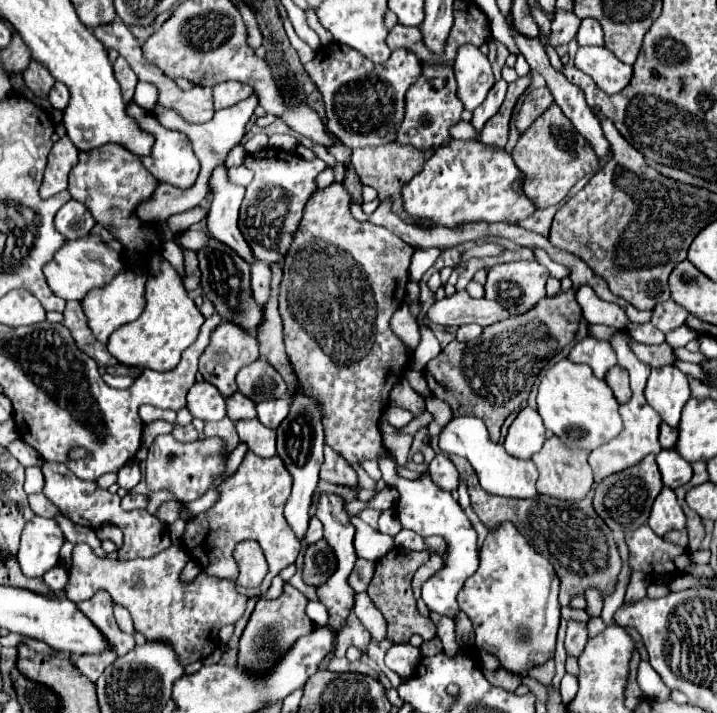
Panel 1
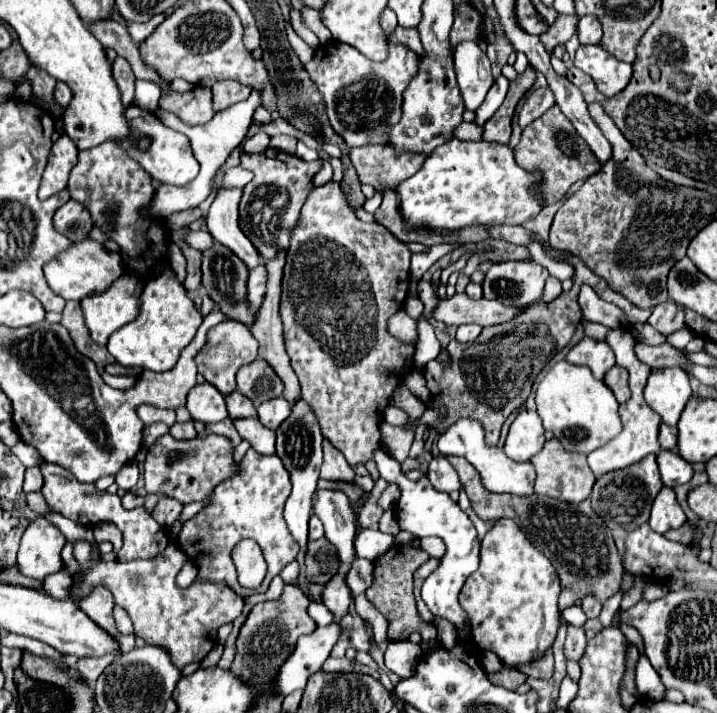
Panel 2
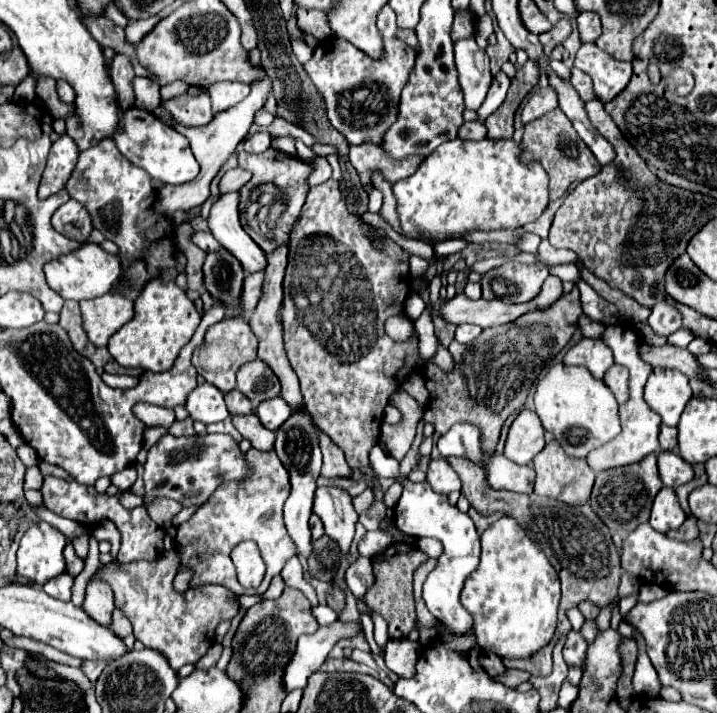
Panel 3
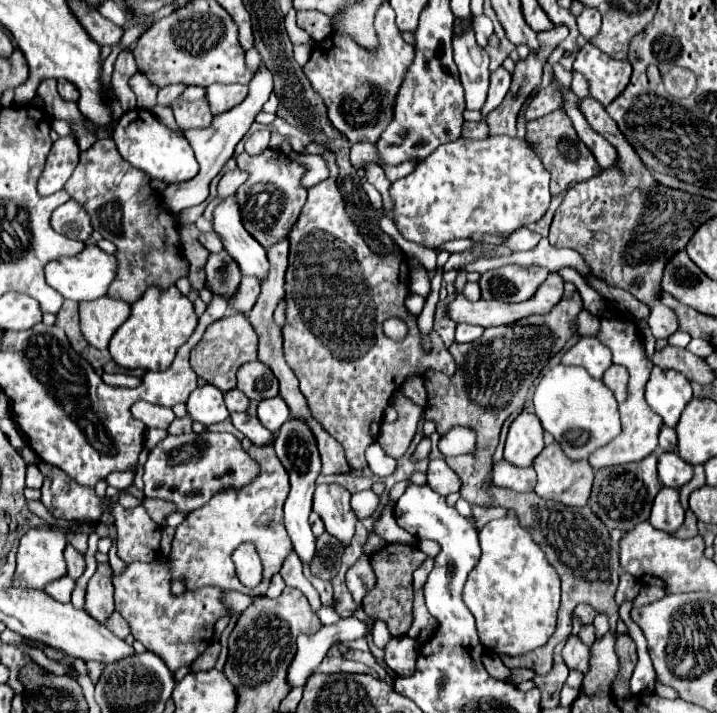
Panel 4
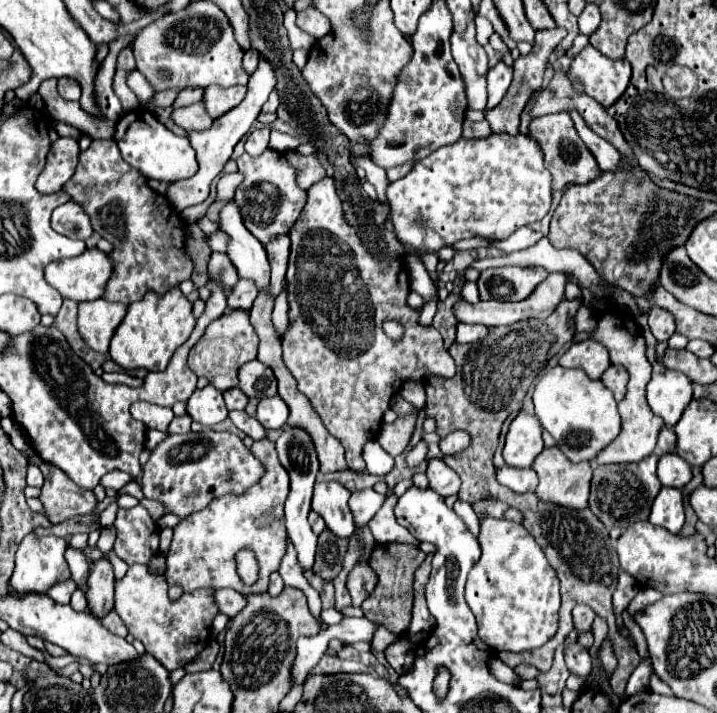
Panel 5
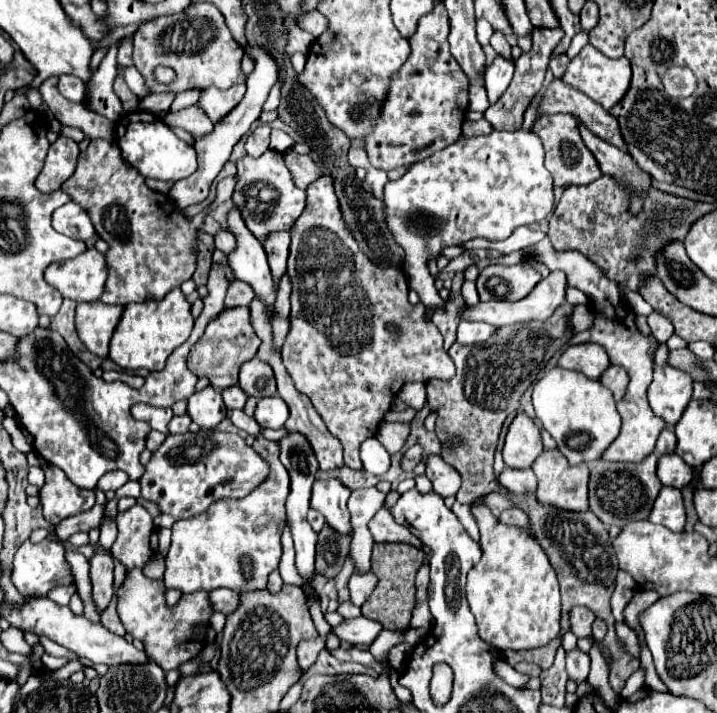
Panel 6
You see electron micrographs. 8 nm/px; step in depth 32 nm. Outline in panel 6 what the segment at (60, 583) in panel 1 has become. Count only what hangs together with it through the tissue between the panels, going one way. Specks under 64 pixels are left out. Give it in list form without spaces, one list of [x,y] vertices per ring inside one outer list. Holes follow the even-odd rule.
[[[72,586],[72,588],[54,588],[52,592],[48,592],[48,598],[52,602],[56,602],[58,606],[68,606],[74,592],[76,592],[76,586]]]

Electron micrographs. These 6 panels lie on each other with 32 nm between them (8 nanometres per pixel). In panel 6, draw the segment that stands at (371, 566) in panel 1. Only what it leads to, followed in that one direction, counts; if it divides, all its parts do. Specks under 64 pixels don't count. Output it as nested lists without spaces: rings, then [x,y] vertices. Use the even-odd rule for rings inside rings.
[[[370,572],[370,574],[364,574],[364,576],[352,574],[350,584],[348,584],[351,600],[356,603],[357,606],[361,607],[362,604],[368,600],[368,596],[372,594],[374,586],[376,586],[376,576],[374,576],[372,572]]]

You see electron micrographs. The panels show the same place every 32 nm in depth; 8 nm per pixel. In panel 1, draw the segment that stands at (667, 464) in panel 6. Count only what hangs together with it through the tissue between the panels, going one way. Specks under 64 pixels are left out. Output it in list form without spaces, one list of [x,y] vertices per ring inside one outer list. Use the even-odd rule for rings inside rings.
[[[662,450],[656,456],[656,462],[660,466],[662,482],[668,488],[678,488],[692,478],[692,466],[676,452],[676,450]]]

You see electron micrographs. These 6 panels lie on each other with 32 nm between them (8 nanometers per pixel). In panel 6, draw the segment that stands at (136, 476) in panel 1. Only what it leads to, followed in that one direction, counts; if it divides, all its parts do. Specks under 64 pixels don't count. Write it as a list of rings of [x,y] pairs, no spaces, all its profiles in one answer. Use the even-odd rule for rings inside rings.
[[[112,470],[108,474],[104,474],[100,480],[98,480],[98,490],[106,492],[106,490],[118,490],[120,486],[124,486],[128,482],[128,476],[124,476],[124,472],[120,470]]]

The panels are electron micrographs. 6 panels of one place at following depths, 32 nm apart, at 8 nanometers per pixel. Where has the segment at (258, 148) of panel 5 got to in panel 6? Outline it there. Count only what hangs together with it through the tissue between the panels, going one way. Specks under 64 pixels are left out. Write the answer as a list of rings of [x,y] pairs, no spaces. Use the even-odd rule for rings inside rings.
[[[262,124],[258,126],[256,130],[252,130],[248,134],[248,140],[246,140],[246,152],[254,158],[262,156],[266,150],[270,148],[270,126],[268,124]]]

